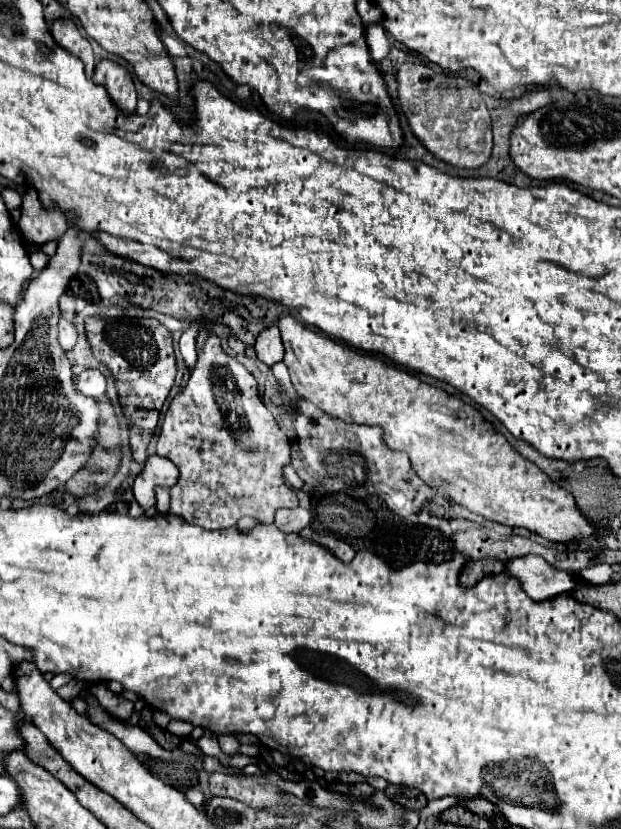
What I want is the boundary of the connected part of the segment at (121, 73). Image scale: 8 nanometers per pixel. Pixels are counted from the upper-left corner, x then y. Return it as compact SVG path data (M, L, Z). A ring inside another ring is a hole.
M104 59L98 63L92 81L108 91L110 99L114 101L114 105L120 111L124 109L124 113L134 113L136 101L138 101L136 89L134 89L134 83L132 83L132 79L124 67L120 67L114 61Z

